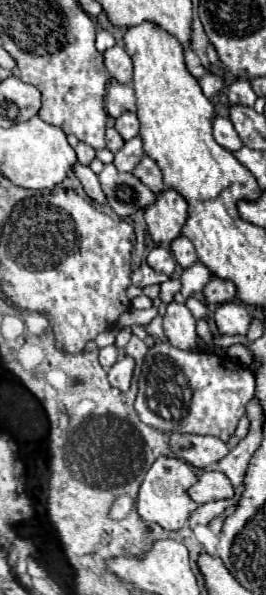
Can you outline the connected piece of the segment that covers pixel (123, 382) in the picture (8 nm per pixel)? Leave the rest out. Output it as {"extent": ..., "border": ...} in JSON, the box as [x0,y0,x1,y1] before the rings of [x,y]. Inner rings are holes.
{"extent":[109,355,135,391],"border":[[[123,355],[111,369],[109,369],[109,383],[117,387],[119,391],[127,391],[131,385],[131,375],[133,375],[133,365],[135,361],[129,355]]]}

